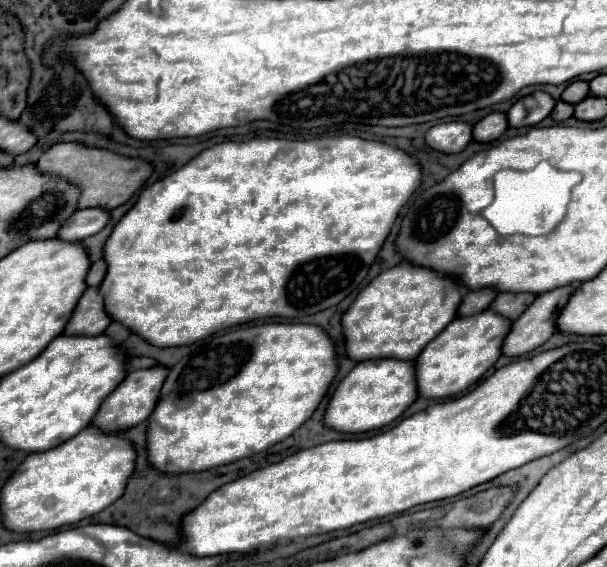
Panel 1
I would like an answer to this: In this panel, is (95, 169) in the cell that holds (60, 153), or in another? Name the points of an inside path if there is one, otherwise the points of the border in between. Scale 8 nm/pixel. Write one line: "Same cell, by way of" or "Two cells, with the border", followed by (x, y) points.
Same cell, by way of (78, 158)

